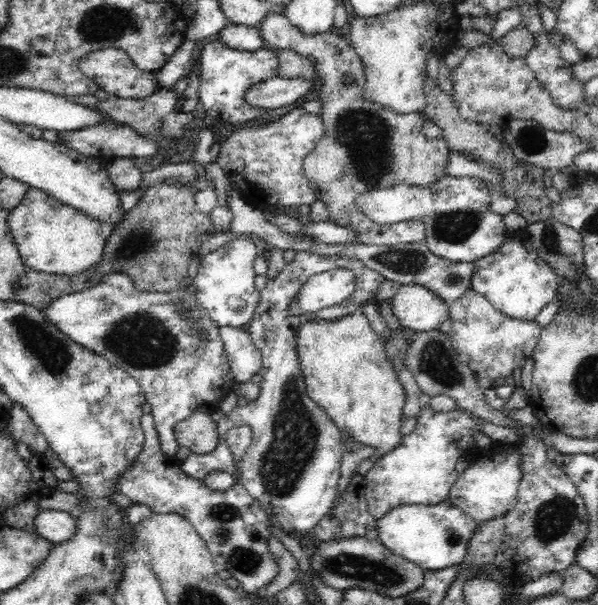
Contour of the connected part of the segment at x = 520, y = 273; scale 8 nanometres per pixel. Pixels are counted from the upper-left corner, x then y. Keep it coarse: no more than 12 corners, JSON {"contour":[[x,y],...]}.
{"contour":[[524,238],[473,262],[471,289],[534,320],[559,276]]}

